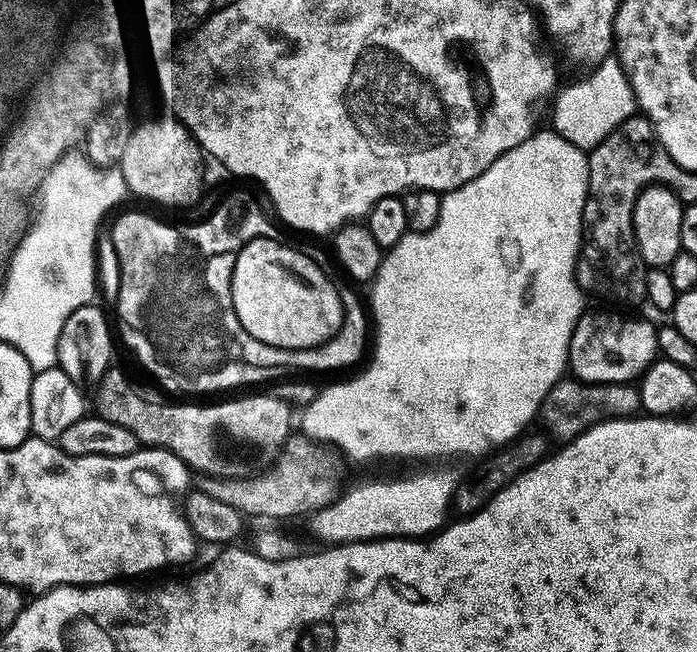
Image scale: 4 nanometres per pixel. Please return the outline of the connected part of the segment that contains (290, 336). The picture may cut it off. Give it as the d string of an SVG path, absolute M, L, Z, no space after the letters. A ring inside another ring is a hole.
M258 238L245 248L235 253L232 269L232 297L234 310L238 314L238 322L258 342L266 342L270 346L278 346L286 350L306 350L319 348L326 341L337 335L344 321L344 307L331 280L310 257L288 244L280 244L279 239Z

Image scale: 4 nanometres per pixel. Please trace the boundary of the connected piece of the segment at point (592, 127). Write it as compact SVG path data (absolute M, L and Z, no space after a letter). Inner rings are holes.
M614 58L603 60L593 69L592 76L566 87L554 104L553 131L584 151L592 151L637 109L636 98L627 72Z

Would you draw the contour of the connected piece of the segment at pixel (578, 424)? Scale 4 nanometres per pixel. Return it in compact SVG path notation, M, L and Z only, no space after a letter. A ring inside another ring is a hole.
M561 378L548 392L538 416L548 427L547 435L553 441L567 442L583 432L600 424L603 420L632 418L641 411L640 393L631 383L627 384L590 384L579 379Z

